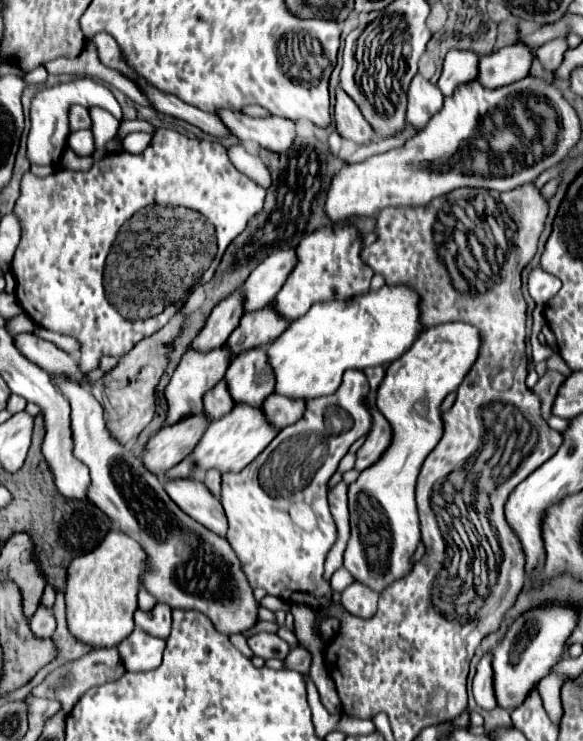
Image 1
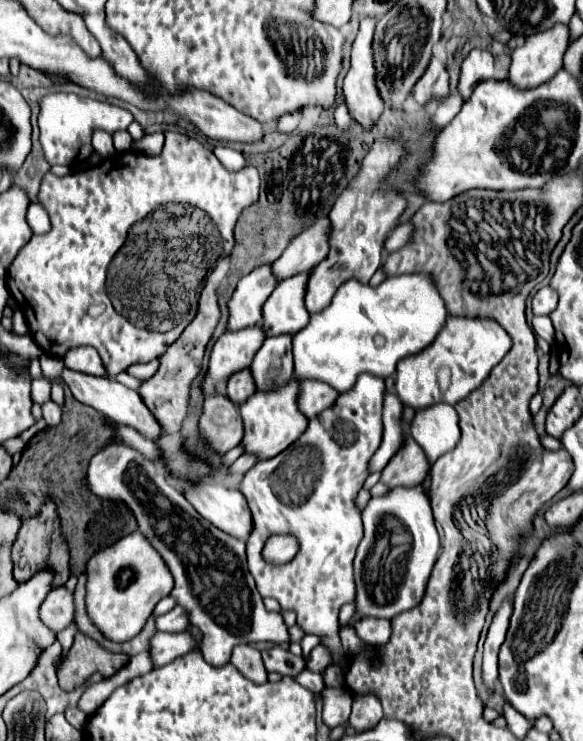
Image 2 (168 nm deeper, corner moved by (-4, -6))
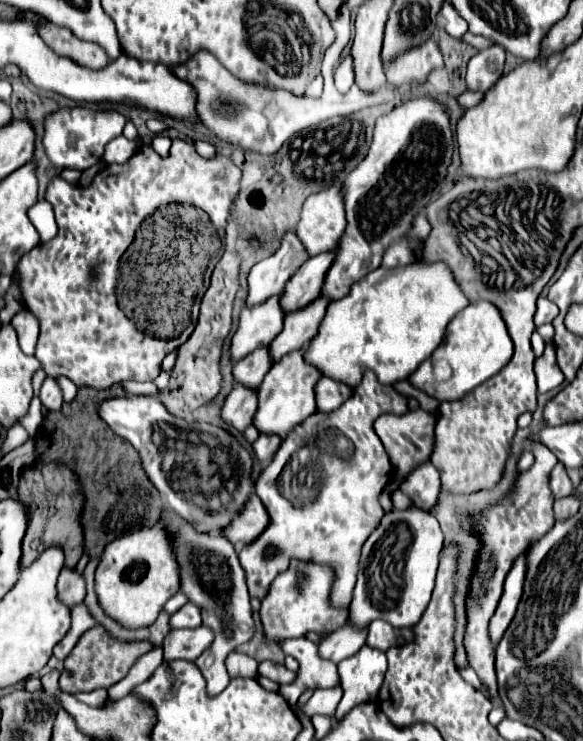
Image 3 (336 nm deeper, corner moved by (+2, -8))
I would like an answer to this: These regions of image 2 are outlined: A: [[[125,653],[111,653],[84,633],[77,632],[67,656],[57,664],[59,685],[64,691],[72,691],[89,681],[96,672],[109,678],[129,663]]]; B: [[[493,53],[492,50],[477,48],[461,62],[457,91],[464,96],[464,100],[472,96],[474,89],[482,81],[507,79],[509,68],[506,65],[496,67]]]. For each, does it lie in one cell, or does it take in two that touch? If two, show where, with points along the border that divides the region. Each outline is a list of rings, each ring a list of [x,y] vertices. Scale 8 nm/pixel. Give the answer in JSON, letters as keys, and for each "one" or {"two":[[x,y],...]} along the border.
{"A":"one","B":"one"}

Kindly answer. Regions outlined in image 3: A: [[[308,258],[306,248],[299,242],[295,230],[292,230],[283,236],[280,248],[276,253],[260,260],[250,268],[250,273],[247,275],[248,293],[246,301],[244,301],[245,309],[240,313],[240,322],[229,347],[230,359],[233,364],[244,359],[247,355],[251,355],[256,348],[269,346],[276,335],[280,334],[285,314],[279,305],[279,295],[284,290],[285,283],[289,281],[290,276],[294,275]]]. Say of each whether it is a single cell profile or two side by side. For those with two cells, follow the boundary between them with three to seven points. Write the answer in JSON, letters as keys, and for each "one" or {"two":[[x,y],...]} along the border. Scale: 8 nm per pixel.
{"A":{"two":[[278,296],[270,296],[259,304],[244,309]]}}

